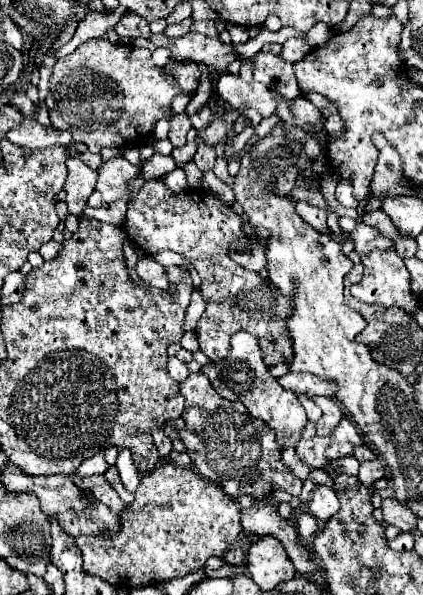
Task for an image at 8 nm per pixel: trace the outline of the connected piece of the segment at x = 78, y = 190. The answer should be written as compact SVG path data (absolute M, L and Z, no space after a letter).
M70 157L66 161L66 167L68 167L68 177L66 177L66 183L64 183L66 205L68 205L68 211L72 215L82 215L86 201L88 201L90 193L94 191L98 173L94 169L90 169L78 157Z

